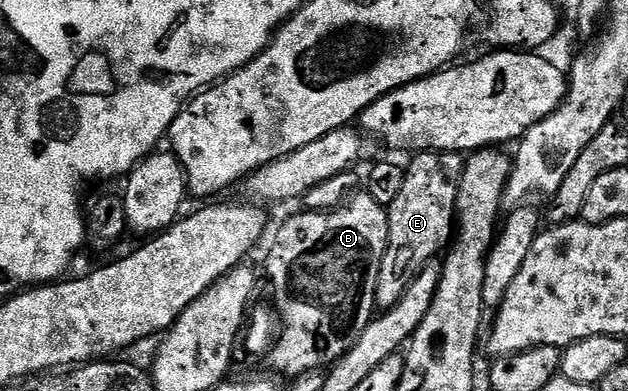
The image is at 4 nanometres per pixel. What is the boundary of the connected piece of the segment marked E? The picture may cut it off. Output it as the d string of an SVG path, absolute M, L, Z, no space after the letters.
M419 151L410 159L413 160L405 167L403 189L387 209L387 249L379 265L379 277L375 277L378 312L391 310L407 293L413 278L434 262L433 255L440 256L450 246L455 235L457 184L465 159L456 151Z

